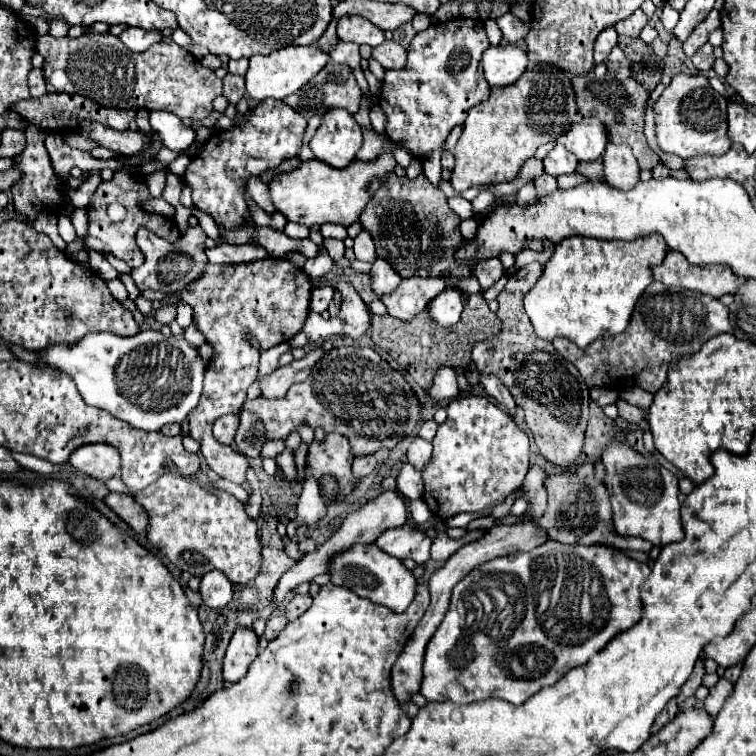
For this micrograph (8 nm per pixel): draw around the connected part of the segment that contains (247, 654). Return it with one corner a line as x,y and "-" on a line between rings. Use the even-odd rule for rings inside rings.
237,625
223,661
223,677
227,683
235,683
245,677
249,665
257,657
257,643
259,637
251,627

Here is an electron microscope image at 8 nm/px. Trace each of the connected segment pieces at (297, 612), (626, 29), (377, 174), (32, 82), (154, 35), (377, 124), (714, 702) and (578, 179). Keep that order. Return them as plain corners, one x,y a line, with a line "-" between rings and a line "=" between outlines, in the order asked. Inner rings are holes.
295,595
285,607
285,615
289,621
293,621
301,617
309,607
311,607
311,595
=
637,9
629,19
625,19
625,21
621,21
621,23
617,23
617,25
615,25
615,29
617,29
617,33
619,33
619,35
639,37
641,29
645,27
645,23
647,23
647,15
645,15
641,9
=
391,153
381,155
377,161
353,161
345,169
329,167
327,163
321,163
319,159
301,161
301,165
289,173
281,173
273,177
273,181
267,183
271,201
275,205
275,211
279,211
287,221
302,223
308,227
321,226
324,223
341,223
349,227
353,221
359,219
365,205
371,201
369,185
373,179
379,179
381,183
395,167
395,157
=
33,69
33,71
29,73
29,89
31,89
31,95
33,95
33,97
41,97
41,95
47,93
43,69
=
127,27
119,39
131,49
131,51
147,51
151,45
161,41
159,31
141,31
137,27
=
373,105
371,107
371,127
379,135
385,133
385,115
383,115
383,111
381,111
379,105
=
721,677
719,683
713,689
709,689
709,695
705,699
705,711
709,711
711,717
715,717
719,713
725,699
729,697
729,691
733,691
733,683
727,681
725,677
=
571,173
571,175
561,175
561,177
557,179
559,189
571,189
571,187
581,185
581,183
585,183
585,181
589,181
589,179
585,179
583,175
577,175
577,173

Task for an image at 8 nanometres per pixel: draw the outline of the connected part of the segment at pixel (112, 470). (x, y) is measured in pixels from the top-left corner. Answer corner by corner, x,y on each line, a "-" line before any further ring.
91,443
91,447
77,447
69,457
69,463
81,473
95,477
99,481
107,481
117,475
121,467
121,459
115,447
105,443

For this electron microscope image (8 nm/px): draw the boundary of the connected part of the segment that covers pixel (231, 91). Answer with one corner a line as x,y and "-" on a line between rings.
227,73
223,79
223,95
229,99
229,103
237,105
237,101
245,95
245,77

